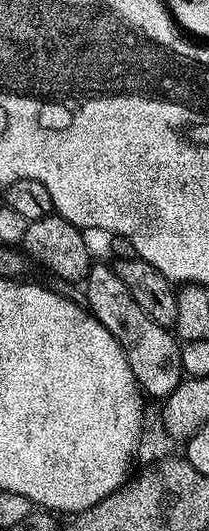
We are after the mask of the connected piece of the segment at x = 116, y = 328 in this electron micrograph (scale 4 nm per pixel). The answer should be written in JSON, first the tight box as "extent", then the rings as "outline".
{"extent":[83,262,181,400],"outline":[[[94,262],[83,280],[83,288],[87,295],[88,310],[119,341],[123,353],[127,357],[127,365],[131,365],[131,373],[138,387],[146,396],[155,395],[164,400],[181,384],[181,343],[172,330],[156,323],[143,309],[139,309],[139,301],[131,297],[131,289],[123,285],[116,266]]]}

